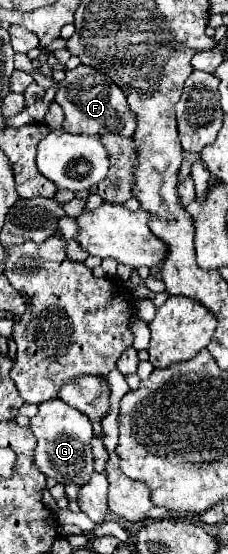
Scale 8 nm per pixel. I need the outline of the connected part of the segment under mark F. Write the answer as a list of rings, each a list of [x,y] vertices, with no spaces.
[[[77,66],[75,70],[65,72],[65,80],[55,96],[55,102],[65,112],[63,128],[71,134],[103,134],[103,132],[115,132],[119,136],[133,136],[135,130],[135,116],[131,116],[129,104],[125,100],[123,90],[111,78],[103,76],[91,66]]]

